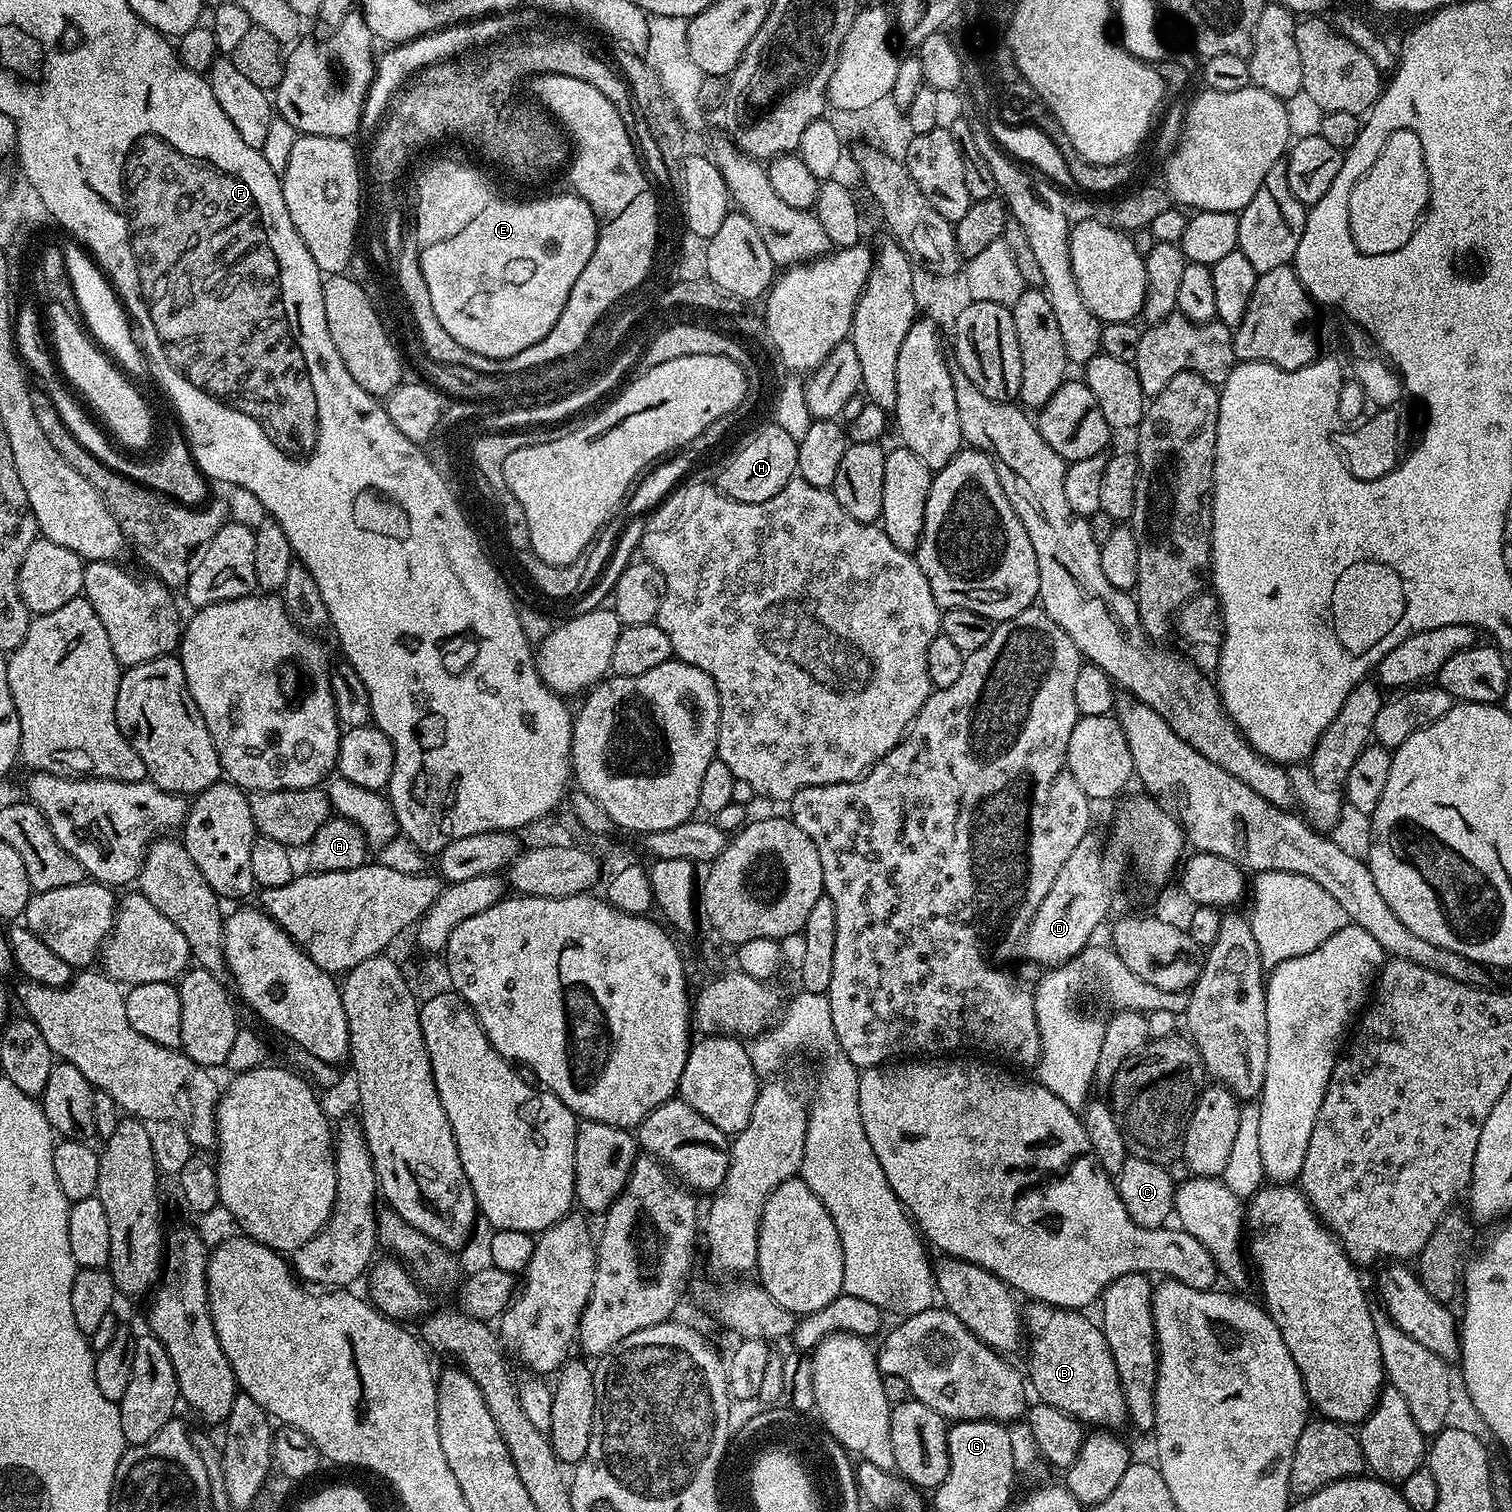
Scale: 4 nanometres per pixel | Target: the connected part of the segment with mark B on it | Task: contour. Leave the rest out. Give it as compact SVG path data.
M1029 1301L1023 1307L1022 1322L1027 1339L1030 1338L1026 1346L1028 1382L1041 1403L1052 1405L1088 1426L1119 1428L1128 1419L1117 1366L1103 1329L1084 1315L1077 1309L1050 1307L1040 1301Z

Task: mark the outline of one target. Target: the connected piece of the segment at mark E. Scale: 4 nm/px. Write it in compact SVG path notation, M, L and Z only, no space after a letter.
M550 194L544 198L545 204L531 205L525 198L518 198L518 200L509 198L505 204L496 204L496 208L488 208L488 212L484 212L484 216L480 216L480 220L476 220L476 224L468 227L461 236L456 236L456 240L448 240L448 244L436 244L435 250L428 252L427 258L418 261L420 272L424 275L422 288L430 296L432 313L436 315L438 322L442 322L442 327L450 333L450 338L454 338L454 342L466 346L466 350L474 350L474 354L486 354L486 358L505 360L534 346L534 342L546 338L546 334L550 334L554 322L558 322L558 314L562 314L562 310L566 306L566 298L570 298L570 290L574 290L574 282L578 282L578 274L582 274L586 262L590 262L590 254L594 254L598 233L598 221L588 203L578 195L567 195Z

